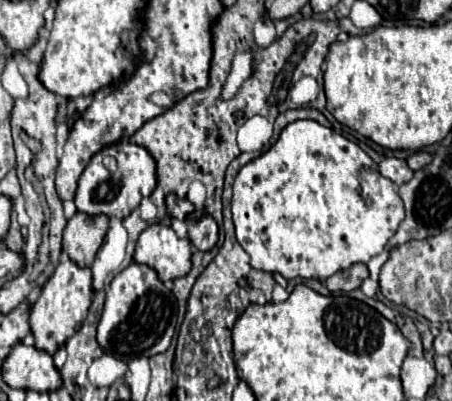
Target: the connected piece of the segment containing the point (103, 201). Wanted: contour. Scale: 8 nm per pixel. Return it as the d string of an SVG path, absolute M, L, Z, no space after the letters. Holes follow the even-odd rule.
M120 141L120 143L104 147L90 159L86 171L82 173L82 177L78 181L74 203L76 203L78 213L124 219L140 205L140 201L144 197L148 197L154 191L154 187L156 187L156 163L154 163L152 155L144 147L138 147L130 141ZM104 157L116 159L114 171L108 171L104 167L104 163L102 163Z

